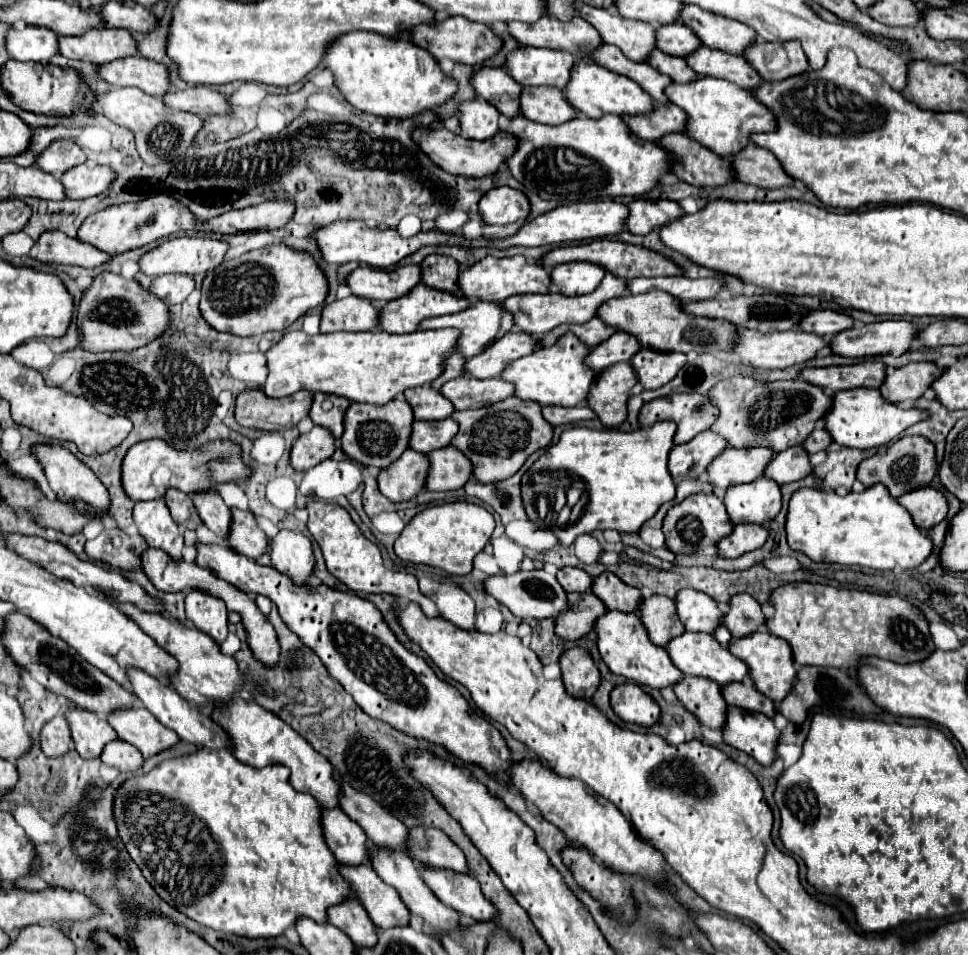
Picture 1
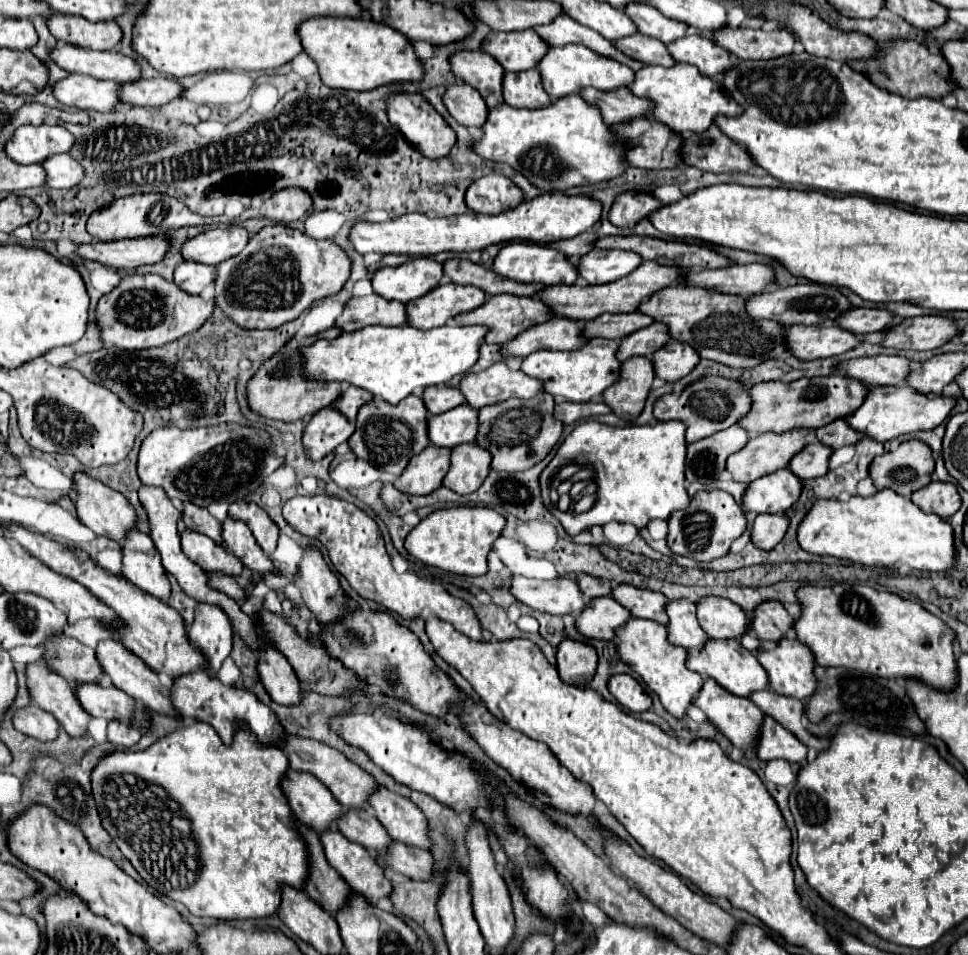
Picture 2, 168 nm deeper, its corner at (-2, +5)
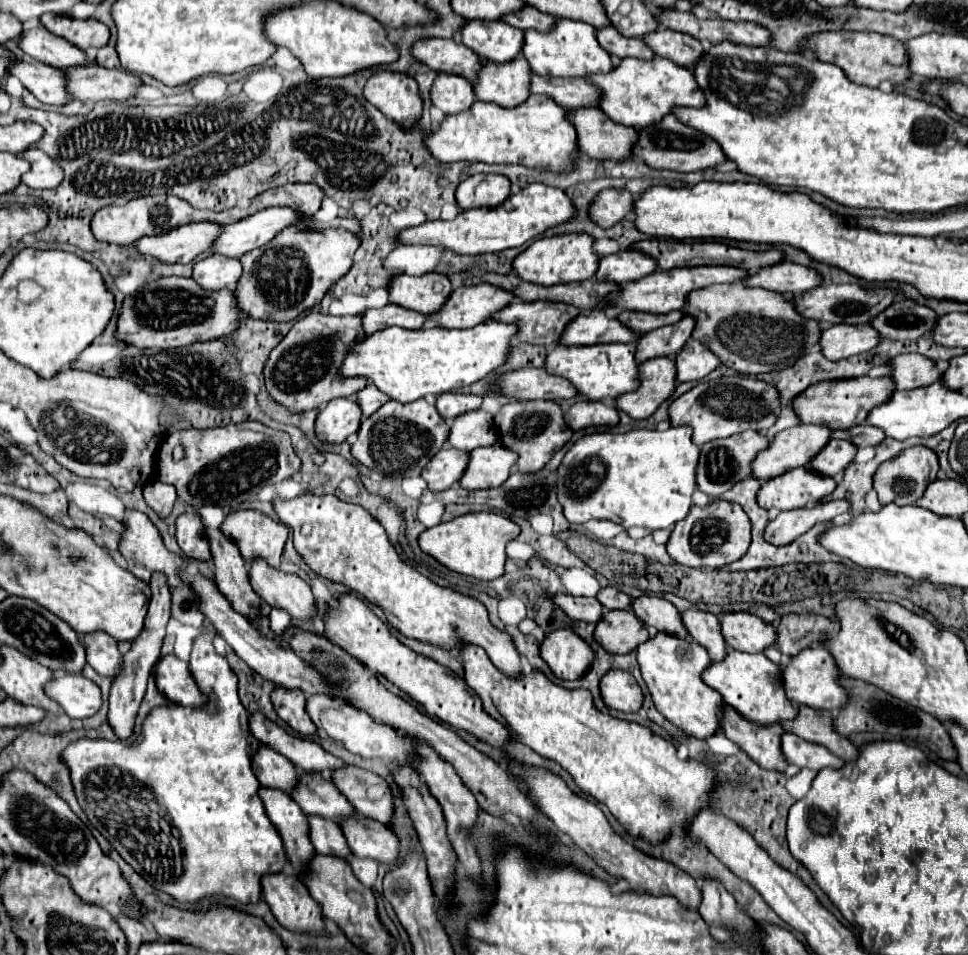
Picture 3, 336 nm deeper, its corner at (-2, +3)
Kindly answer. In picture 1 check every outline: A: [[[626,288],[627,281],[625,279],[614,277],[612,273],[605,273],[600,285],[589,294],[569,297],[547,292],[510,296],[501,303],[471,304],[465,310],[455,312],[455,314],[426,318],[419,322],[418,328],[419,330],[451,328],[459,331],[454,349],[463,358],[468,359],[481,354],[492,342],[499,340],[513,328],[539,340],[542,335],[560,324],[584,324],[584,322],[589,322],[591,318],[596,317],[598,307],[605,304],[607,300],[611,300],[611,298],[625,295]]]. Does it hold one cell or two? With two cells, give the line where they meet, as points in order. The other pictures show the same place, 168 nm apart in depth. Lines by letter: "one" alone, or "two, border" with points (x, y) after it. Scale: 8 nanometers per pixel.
A: two, border (500, 303), (499, 305), (512, 317), (512, 325), (514, 327)

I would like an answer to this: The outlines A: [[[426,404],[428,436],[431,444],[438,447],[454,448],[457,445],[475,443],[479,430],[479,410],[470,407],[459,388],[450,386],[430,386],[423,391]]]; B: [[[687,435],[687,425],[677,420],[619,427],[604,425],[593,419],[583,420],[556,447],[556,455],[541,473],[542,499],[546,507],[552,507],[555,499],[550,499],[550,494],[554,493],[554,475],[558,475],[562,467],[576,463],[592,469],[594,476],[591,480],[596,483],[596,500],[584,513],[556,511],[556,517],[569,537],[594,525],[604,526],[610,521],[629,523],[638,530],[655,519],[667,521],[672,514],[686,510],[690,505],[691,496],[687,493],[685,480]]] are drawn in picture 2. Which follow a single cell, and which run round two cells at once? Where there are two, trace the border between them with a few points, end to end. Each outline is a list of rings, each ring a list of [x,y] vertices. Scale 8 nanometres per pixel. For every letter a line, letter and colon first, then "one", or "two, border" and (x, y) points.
A: two, border (466, 403), (464, 402), (438, 414), (429, 414)
B: one

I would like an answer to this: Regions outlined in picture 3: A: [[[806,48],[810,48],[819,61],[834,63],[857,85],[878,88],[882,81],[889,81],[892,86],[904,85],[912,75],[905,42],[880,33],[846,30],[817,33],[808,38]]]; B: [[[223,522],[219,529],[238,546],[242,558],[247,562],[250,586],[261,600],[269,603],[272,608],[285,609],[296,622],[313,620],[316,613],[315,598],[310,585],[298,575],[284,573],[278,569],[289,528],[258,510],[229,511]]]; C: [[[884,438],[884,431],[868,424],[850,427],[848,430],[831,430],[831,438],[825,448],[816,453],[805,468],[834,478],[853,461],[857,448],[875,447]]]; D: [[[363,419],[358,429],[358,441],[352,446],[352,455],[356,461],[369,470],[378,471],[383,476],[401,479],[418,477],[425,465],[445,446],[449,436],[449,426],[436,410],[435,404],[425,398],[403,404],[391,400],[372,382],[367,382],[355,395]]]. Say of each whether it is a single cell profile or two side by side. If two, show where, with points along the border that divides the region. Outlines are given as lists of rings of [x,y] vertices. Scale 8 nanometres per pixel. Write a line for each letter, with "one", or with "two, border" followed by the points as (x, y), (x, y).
A: one
B: two, border (246, 561), (251, 557), (258, 557), (277, 568)
C: two, border (831, 438), (849, 440), (857, 447)
D: two, border (391, 400), (388, 400), (363, 418)

